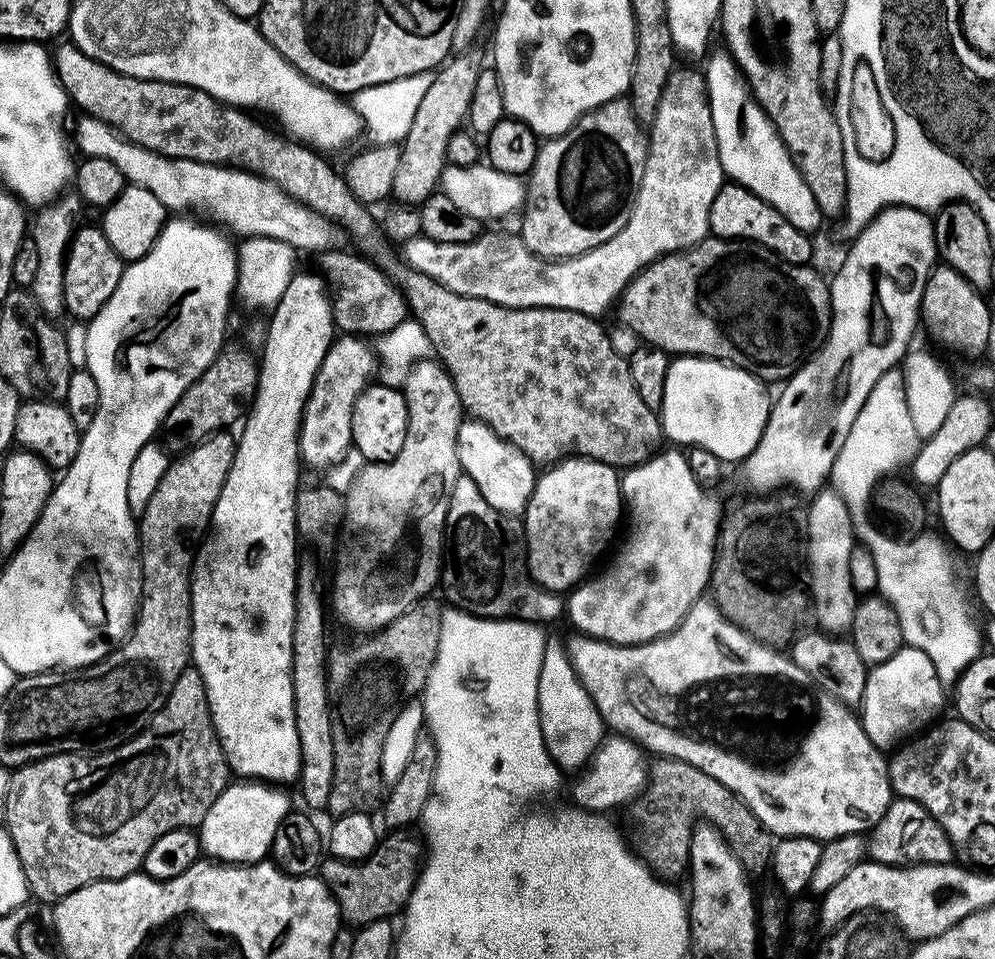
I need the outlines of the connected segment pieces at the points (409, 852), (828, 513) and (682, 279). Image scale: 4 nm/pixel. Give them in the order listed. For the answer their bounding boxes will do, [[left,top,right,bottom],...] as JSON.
[[318,830,426,926],[808,490,858,634],[618,235,832,382]]

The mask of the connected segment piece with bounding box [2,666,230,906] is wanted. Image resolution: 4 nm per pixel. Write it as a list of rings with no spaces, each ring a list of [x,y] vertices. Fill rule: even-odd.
[[[189,666],[178,678],[178,682],[174,682],[174,690],[170,690],[170,698],[164,703],[163,709],[158,710],[158,714],[154,714],[151,725],[138,733],[132,740],[126,741],[122,746],[109,748],[106,752],[95,754],[64,752],[61,756],[47,756],[45,760],[36,760],[32,764],[23,764],[21,768],[15,769],[8,777],[6,810],[2,814],[2,824],[3,827],[7,828],[10,838],[14,842],[18,862],[22,862],[22,874],[26,874],[29,893],[41,905],[55,906],[59,900],[66,898],[66,894],[74,894],[74,890],[78,890],[82,886],[90,886],[99,880],[121,880],[139,873],[143,869],[146,854],[149,853],[154,842],[171,831],[199,829],[206,814],[210,814],[210,806],[214,806],[214,802],[229,783],[228,759],[224,756],[224,747],[220,745],[220,740],[216,736],[216,728],[212,724],[212,715],[208,709],[204,683],[195,666]]]

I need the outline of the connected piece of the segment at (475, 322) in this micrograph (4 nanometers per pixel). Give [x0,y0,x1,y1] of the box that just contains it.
[54,42,662,470]

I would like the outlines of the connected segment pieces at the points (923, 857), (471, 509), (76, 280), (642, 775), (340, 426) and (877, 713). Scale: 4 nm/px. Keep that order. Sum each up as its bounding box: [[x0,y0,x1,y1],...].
[[866,798,954,866],[442,475,566,626],[64,227,126,322],[572,734,650,814],[300,334,377,470],[862,647,946,750]]

